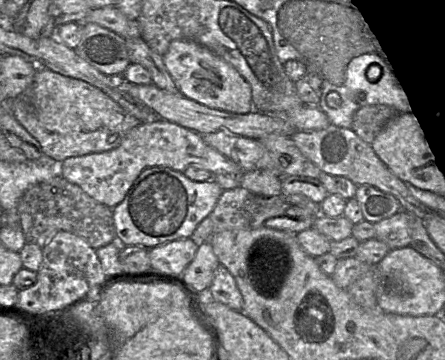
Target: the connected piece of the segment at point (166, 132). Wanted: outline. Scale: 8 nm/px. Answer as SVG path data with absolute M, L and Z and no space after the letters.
M159 117L141 122L132 128L116 148L68 157L58 164L57 169L64 179L78 185L97 202L113 209L125 198L133 182L144 169L165 166L183 173L191 164L196 164L212 174L242 171L234 161L209 146L201 134Z

